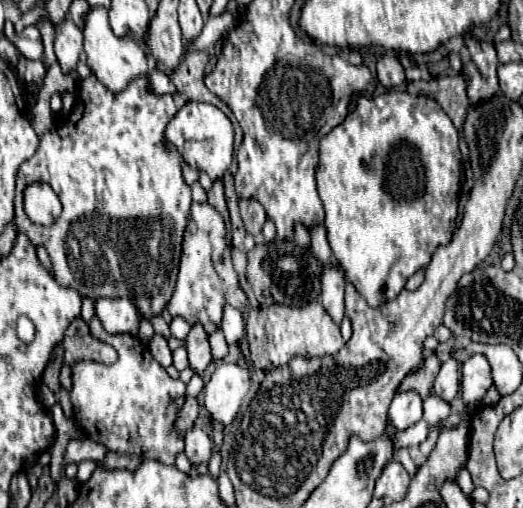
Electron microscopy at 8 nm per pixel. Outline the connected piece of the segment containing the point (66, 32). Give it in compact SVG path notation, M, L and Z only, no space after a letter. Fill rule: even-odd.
M65 19L55 39L55 55L63 73L71 73L75 69L81 53L83 53L83 33L71 19Z

